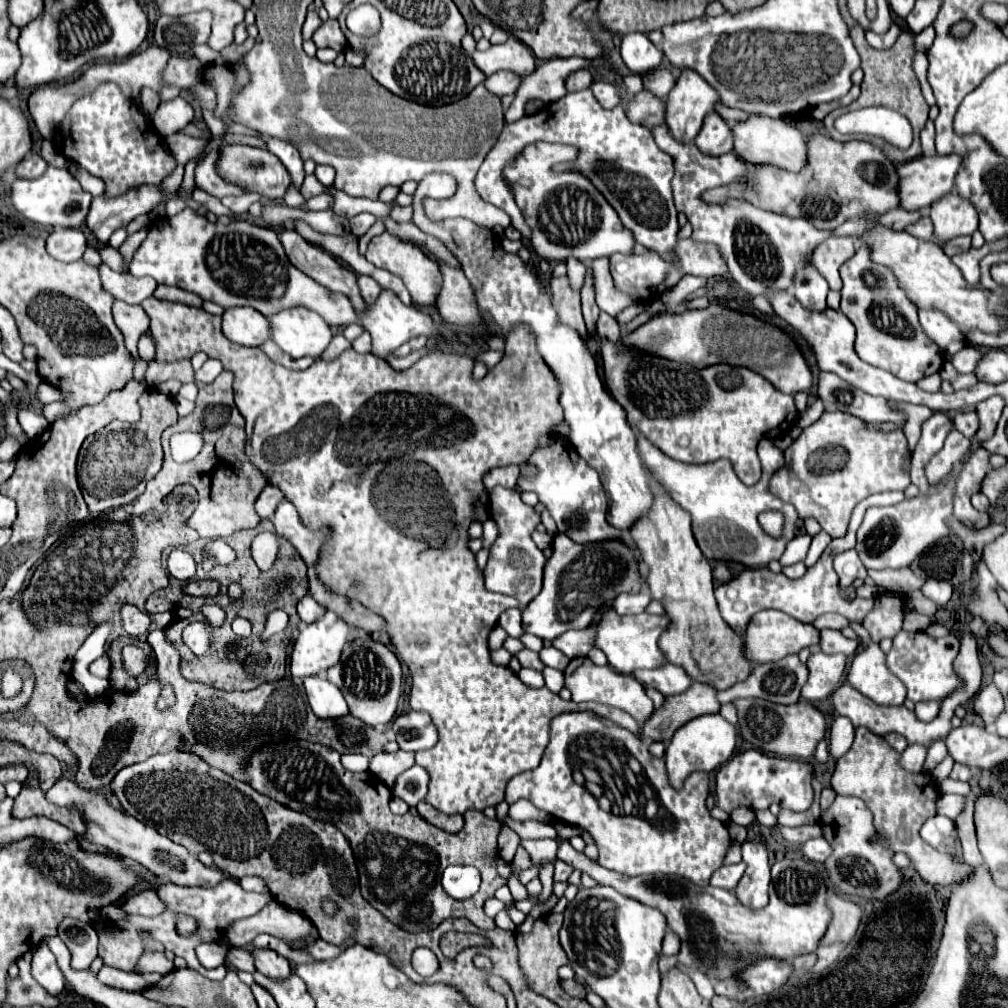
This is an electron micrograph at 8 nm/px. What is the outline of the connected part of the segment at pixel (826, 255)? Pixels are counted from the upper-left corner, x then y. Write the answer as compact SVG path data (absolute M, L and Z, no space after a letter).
M833 237L821 243L813 253L813 265L827 279L833 291L841 291L839 267L855 253L855 243L849 237Z

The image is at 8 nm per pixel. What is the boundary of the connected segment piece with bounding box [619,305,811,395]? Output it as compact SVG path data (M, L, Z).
M711 305L701 311L683 311L675 315L653 317L633 333L625 335L619 343L623 347L633 347L655 357L689 363L697 369L715 363L741 365L751 371L757 371L779 391L789 395L811 389L811 371L801 351L795 347L795 343L787 333L783 333L779 327L771 323L765 323L745 313L741 313L741 317L737 313L737 327L735 327L731 311L727 311L721 305Z

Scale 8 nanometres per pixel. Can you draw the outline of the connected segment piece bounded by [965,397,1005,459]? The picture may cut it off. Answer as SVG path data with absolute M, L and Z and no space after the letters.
M989 397L987 401L977 403L979 429L977 429L977 433L975 433L973 439L971 439L971 447L969 447L969 453L965 455L965 459L967 459L973 451L981 449L983 441L987 441L987 439L993 435L993 431L995 431L995 427L997 427L997 421L999 421L999 417L1001 417L1003 407L1005 407L1005 401L1003 401L1001 397Z

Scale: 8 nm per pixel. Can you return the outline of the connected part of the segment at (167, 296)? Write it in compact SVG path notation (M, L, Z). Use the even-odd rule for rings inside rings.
M158 285L153 296L159 300L177 301L177 303L187 303L187 305L195 305L195 307L203 305L201 297L175 286Z

